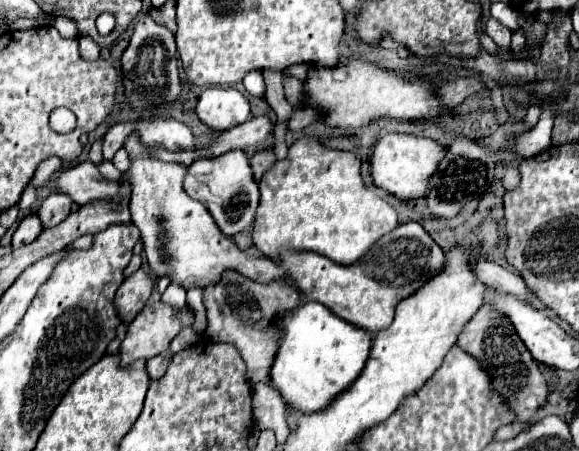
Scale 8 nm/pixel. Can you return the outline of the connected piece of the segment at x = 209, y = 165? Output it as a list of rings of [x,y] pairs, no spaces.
[[[230,150],[218,158],[200,158],[188,168],[184,190],[198,202],[202,202],[212,214],[222,234],[232,236],[248,228],[254,222],[258,208],[258,184],[252,178],[248,156],[244,150]]]

